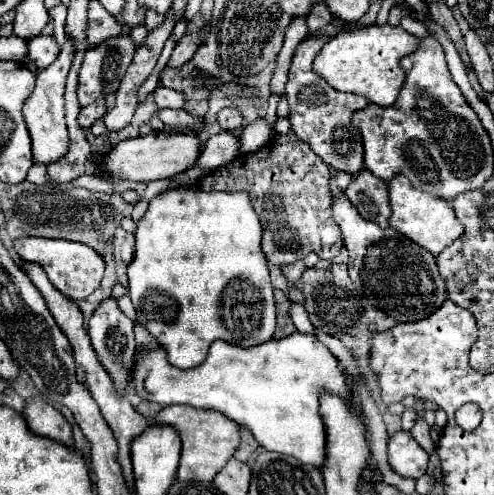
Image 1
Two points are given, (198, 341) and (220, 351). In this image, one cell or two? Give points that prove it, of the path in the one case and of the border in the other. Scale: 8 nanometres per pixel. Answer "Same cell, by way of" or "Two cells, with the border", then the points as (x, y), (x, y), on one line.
Two cells, with the border (191, 368), (200, 366), (205, 361), (210, 345), (215, 340), (224, 340), (233, 346), (248, 348)

